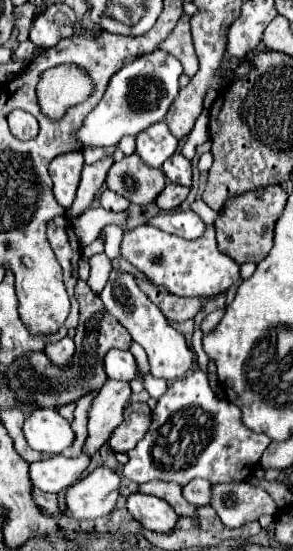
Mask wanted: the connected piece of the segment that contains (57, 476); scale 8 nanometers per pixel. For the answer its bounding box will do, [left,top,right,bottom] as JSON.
[30,454,90,494]

